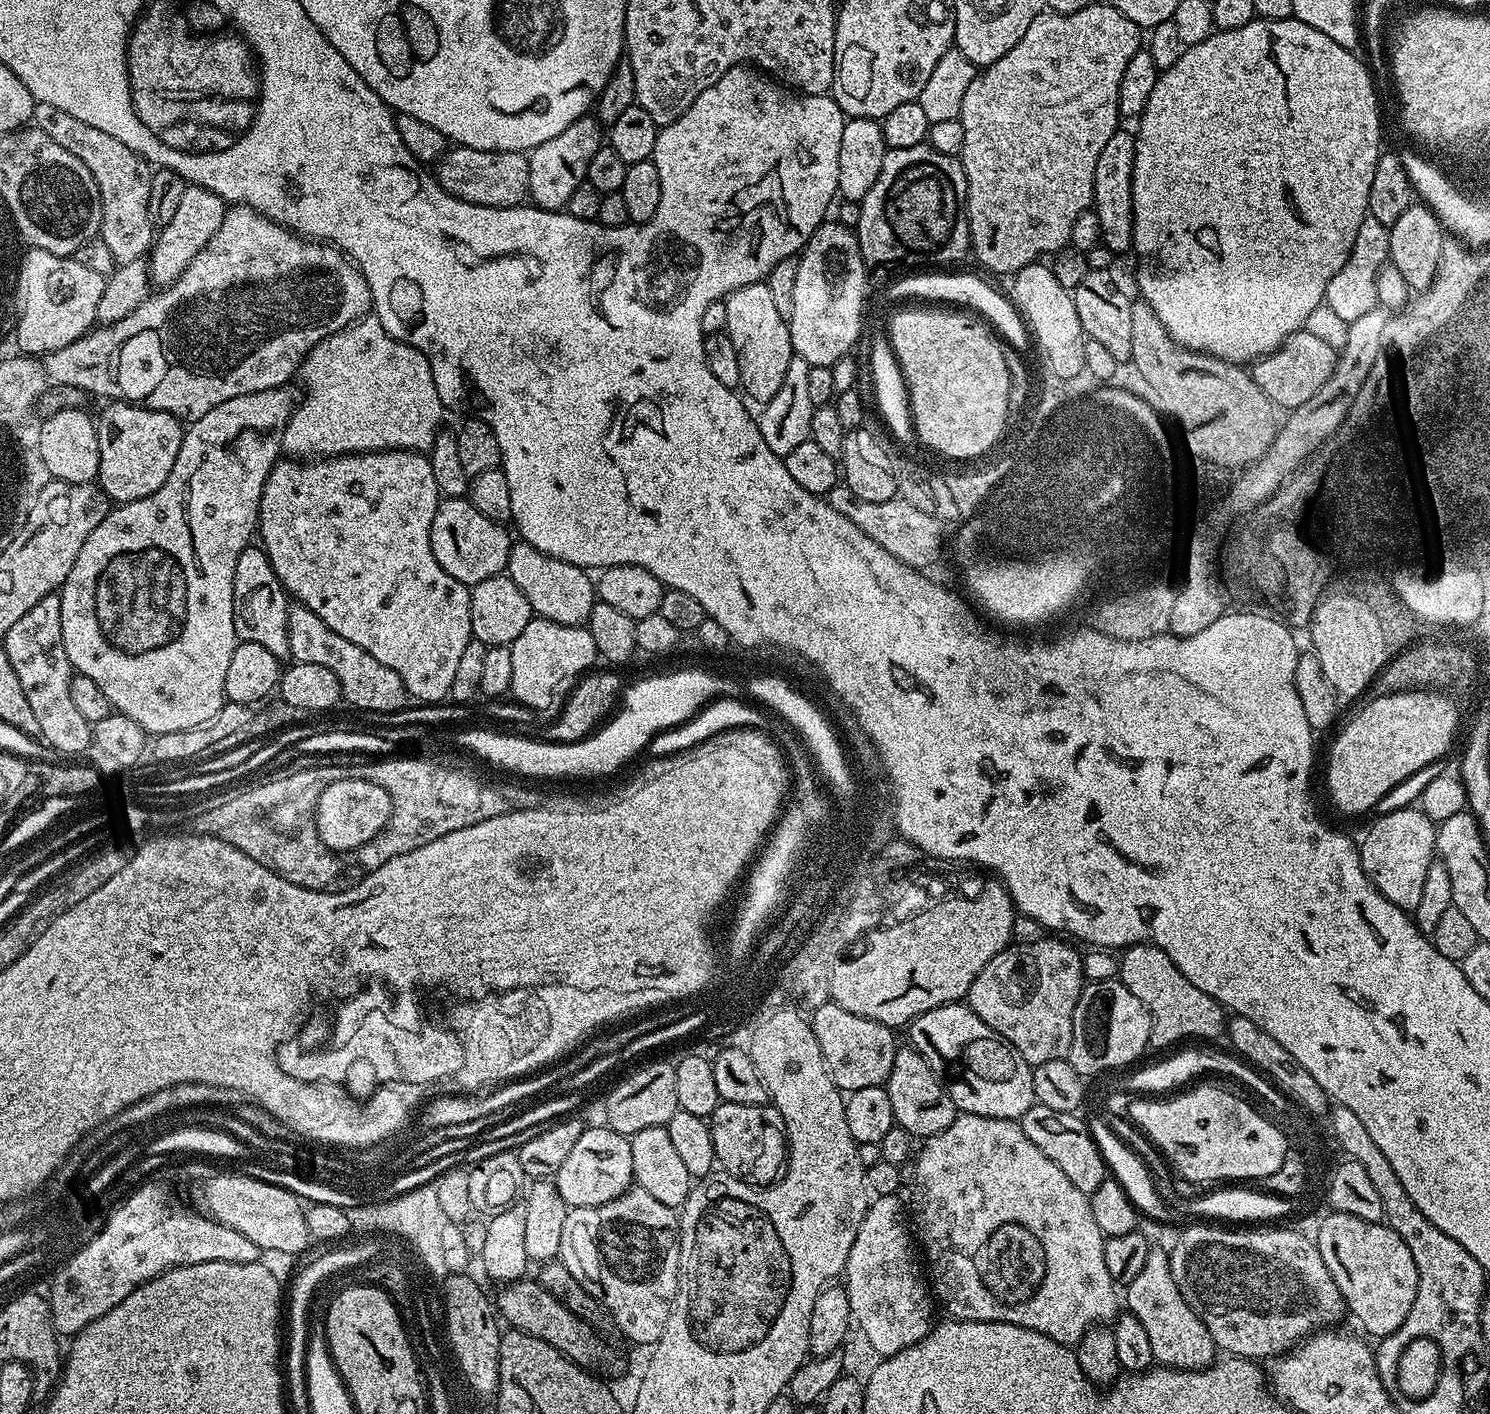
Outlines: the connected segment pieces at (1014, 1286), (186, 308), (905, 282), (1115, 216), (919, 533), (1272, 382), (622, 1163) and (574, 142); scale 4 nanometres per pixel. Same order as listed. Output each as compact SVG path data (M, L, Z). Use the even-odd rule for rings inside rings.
M960 1112L954 1122L946 1130L927 1137L919 1145L914 1156L916 1164L916 1189L912 1192L912 1204L910 1200L910 1220L914 1225L914 1236L924 1247L924 1256L928 1259L926 1272L930 1277L930 1288L935 1299L944 1303L947 1315L954 1320L973 1320L974 1322L1006 1322L1014 1326L1022 1326L1026 1330L1034 1330L1046 1338L1050 1338L1059 1344L1075 1346L1086 1333L1097 1326L1107 1325L1115 1321L1118 1315L1116 1308L1116 1291L1118 1285L1110 1278L1110 1270L1106 1270L1106 1258L1104 1257L1103 1232L1098 1230L1098 1222L1094 1222L1094 1210L1090 1210L1088 1201L1089 1193L1078 1190L1030 1138L1022 1130L1019 1122L1003 1120L1002 1118L990 1118L979 1116L973 1112Z
M233 204L225 211L222 226L218 226L218 230L214 230L214 238L210 238L210 242L206 242L206 246L202 246L202 250L198 250L198 254L192 259L190 266L186 266L186 270L182 270L182 274L174 283L153 291L133 313L128 314L121 321L93 327L74 342L53 352L43 353L44 375L53 384L74 386L89 397L108 396L104 398L112 402L139 404L141 408L169 412L181 422L191 422L202 418L202 414L210 414L210 410L214 410L214 406L222 406L222 402L230 402L230 398L238 398L242 394L250 394L251 392L285 387L289 383L288 379L297 375L300 365L308 357L310 349L318 346L334 333L349 328L357 320L369 315L371 306L372 295L370 294L370 286L366 286L366 278L339 248L328 242L307 239L293 232L292 229L285 228L283 224L275 224L269 216L263 216L261 212L250 206Z
M932 270L930 274L910 274L896 279L888 288L886 294L892 300L908 300L918 298L920 302L955 306L972 311L981 319L984 319L998 335L1006 340L1009 345L1017 349L1025 349L1031 346L1032 339L1023 316L1013 306L1011 299L996 290L982 277L968 272L956 272L948 274L946 270Z
M1124 131L1110 134L1110 142L1106 142L1102 154L1098 154L1098 166L1094 166L1092 208L1100 227L1101 242L1112 252L1128 254L1132 252L1132 175L1136 138L1131 131Z
M843 486L831 488L826 497L828 504L834 506L842 515L848 516L858 530L865 532L882 550L894 554L903 564L909 564L917 570L928 570L928 567L940 556L940 528L941 521L935 516L923 513L910 502L897 498L886 502L862 502L856 500L849 490Z
M1301 330L1294 333L1281 348L1255 361L1250 375L1272 405L1277 409L1291 410L1309 401L1323 383L1333 379L1337 355L1337 349L1326 346L1326 342L1320 341L1315 334Z
M585 1127L582 1138L578 1138L554 1177L558 1194L562 1194L562 1202L569 1208L589 1208L610 1202L633 1187L631 1145L629 1137L616 1133L610 1127Z
M585 114L574 121L562 134L542 142L542 146L531 149L528 157L528 195L531 203L551 212L567 209L570 197L580 184L585 183L590 158L598 154L602 146L602 125L599 120Z

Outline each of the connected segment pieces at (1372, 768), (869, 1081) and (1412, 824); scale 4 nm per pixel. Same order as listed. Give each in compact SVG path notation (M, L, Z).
M1395 692L1369 701L1337 734L1328 756L1328 792L1344 812L1370 811L1403 780L1442 759L1458 733L1452 707L1437 696Z
M831 1002L811 1011L810 1023L818 1038L824 1064L841 1093L866 1090L866 1086L887 1085L898 1051L897 1033L893 1029L882 1022L850 1014L850 1010L842 1010L842 1006Z
M1419 807L1396 808L1385 816L1380 816L1372 824L1372 829L1359 841L1362 870L1370 882L1394 906L1413 910L1421 901L1422 884L1426 872L1434 861L1436 851L1437 825Z

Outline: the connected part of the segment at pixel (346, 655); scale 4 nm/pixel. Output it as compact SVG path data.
M292 602L288 605L288 637L290 638L289 657L297 664L310 666L326 666L338 678L340 695L349 700L352 708L368 711L398 711L409 703L410 697L402 678L390 670L390 666L382 666L374 654L362 650L362 646L354 646L342 634L334 634L314 610L305 604Z

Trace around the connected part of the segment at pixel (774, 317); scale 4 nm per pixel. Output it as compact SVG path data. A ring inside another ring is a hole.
M764 282L742 286L723 301L726 306L726 335L738 356L739 387L749 401L757 400L757 405L762 406L778 394L794 355L788 322L778 314L778 306Z

